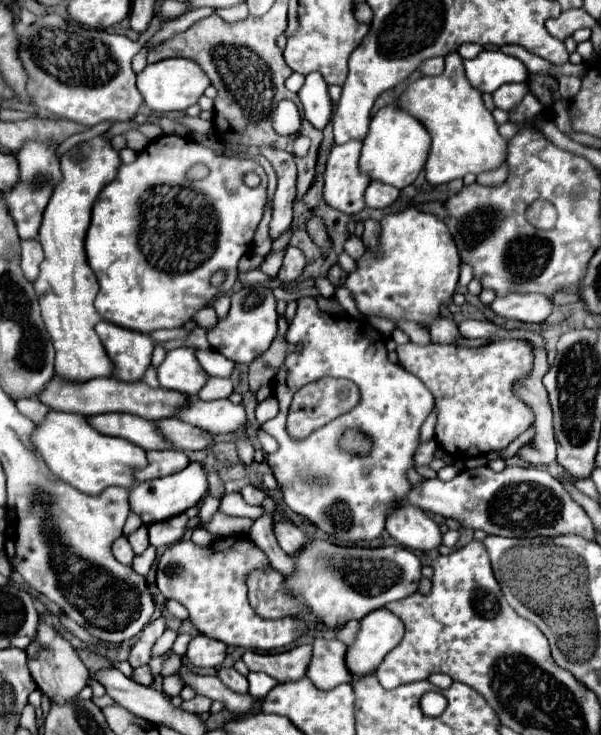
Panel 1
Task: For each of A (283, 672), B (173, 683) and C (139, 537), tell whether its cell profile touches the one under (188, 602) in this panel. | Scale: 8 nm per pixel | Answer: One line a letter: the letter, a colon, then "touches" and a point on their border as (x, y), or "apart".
A: touches (273, 651)
B: apart
C: apart

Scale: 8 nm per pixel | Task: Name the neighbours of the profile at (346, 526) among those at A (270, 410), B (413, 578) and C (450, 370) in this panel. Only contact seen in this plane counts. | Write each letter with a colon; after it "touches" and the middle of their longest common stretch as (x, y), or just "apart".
A: touches (277, 412)
B: touches (339, 544)
C: touches (421, 381)

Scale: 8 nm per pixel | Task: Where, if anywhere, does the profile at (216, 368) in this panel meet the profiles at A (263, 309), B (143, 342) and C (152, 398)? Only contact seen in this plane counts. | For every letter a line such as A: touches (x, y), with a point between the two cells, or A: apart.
A: touches (223, 355)
B: apart
C: apart

